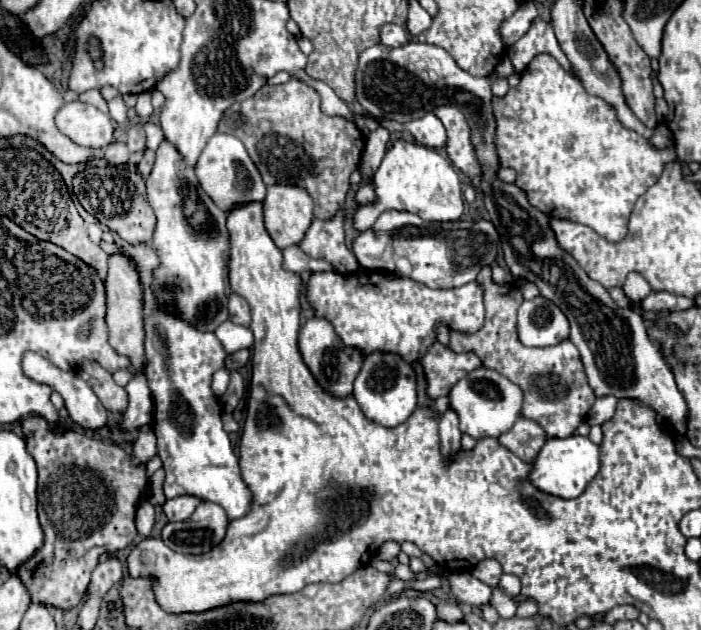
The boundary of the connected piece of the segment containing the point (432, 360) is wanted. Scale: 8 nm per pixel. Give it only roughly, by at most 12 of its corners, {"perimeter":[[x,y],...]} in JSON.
{"perimeter":[[434,342],[422,356],[428,396],[446,396],[470,370],[474,352]]}

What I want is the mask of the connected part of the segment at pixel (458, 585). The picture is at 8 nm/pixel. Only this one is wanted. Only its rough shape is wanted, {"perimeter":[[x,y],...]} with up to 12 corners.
{"perimeter":[[468,570],[448,578],[452,594],[470,606],[490,602],[492,588]]}

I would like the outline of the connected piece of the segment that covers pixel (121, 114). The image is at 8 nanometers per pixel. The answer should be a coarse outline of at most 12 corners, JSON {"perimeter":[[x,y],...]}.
{"perimeter":[[122,98],[108,102],[110,116],[118,124],[126,122],[128,112]]}

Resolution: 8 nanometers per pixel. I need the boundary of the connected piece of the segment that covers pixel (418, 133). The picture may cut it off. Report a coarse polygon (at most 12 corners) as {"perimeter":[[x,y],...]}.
{"perimeter":[[432,112],[410,124],[380,119],[390,132],[412,132],[416,142],[440,150],[446,128]]}

